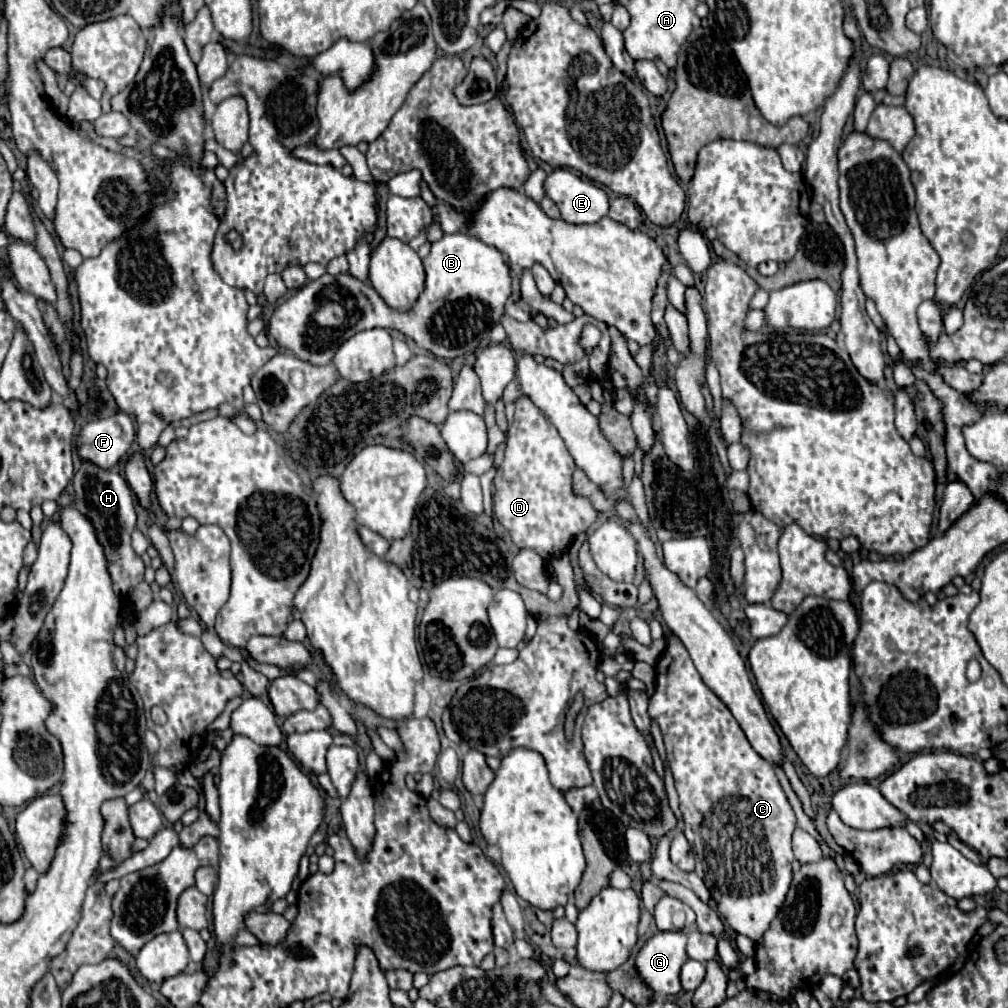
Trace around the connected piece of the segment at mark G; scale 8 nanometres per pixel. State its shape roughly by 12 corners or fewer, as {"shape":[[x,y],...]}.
{"shape":[[656,932],[638,974],[656,994],[682,990],[686,932]]}

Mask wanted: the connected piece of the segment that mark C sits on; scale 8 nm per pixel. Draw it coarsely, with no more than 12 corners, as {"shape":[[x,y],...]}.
{"shape":[[668,634],[648,714],[716,910],[752,942],[794,810]]}

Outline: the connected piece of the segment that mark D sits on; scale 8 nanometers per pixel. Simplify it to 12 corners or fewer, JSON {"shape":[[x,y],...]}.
{"shape":[[516,400],[494,516],[518,548],[560,556],[596,520],[576,464]]}

